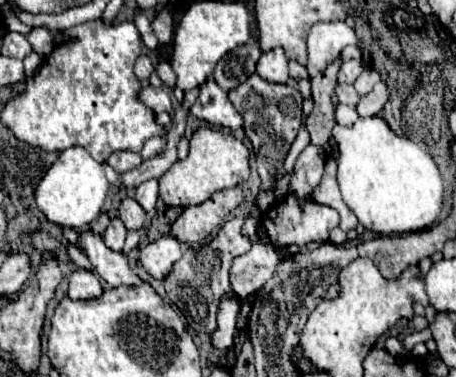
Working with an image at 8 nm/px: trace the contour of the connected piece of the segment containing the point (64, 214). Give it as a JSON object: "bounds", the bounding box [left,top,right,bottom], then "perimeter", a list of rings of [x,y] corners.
{"bounds":[35,147,109,229],"perimeter":[[[69,147],[59,155],[59,159],[51,165],[51,169],[37,185],[35,199],[37,207],[45,213],[51,223],[71,229],[83,229],[99,217],[107,199],[107,191],[109,181],[105,177],[103,165],[97,163],[83,147]]]}

